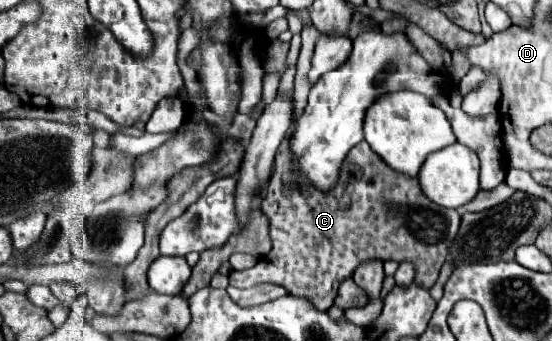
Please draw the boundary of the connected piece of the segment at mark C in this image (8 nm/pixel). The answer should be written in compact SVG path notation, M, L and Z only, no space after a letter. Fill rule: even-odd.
M291 137L281 143L275 155L273 175L261 201L261 211L269 219L273 249L251 269L231 271L229 285L249 289L261 283L273 283L285 287L293 297L307 299L317 311L327 311L337 297L341 281L353 277L355 269L371 259L409 261L415 265L415 283L431 289L461 221L455 209L429 201L417 177L395 173L371 151L367 141L361 141L347 153L333 189L315 189L297 171ZM293 181L297 187L291 187Z

